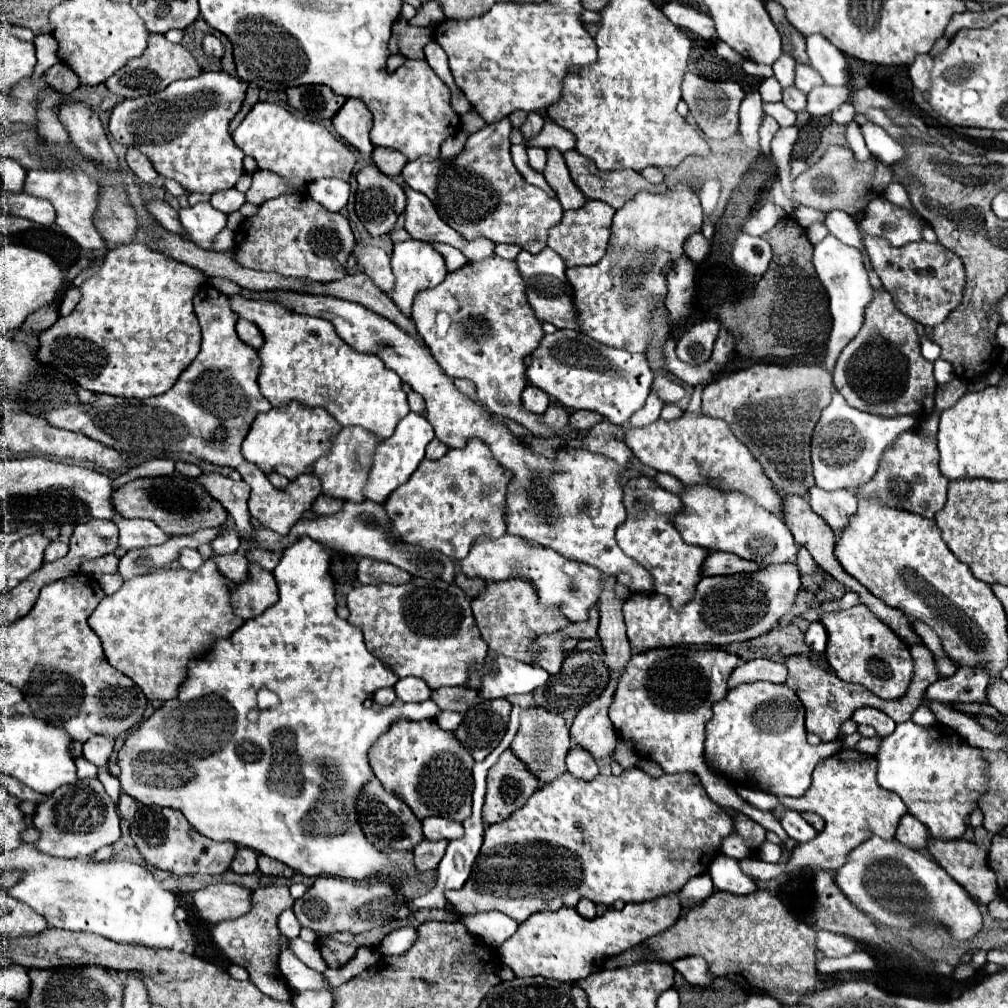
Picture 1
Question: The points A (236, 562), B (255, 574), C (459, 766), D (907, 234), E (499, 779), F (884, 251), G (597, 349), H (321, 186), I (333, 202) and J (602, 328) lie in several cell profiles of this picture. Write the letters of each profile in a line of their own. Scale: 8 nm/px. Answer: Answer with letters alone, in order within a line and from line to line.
A
B
C
D
E
F
G
H I
J

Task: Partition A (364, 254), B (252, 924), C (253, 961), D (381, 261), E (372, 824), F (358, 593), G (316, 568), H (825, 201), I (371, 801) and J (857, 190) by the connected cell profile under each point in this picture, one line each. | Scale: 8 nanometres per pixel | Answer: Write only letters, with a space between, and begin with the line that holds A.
A D
B C
E I
F
G
H J

